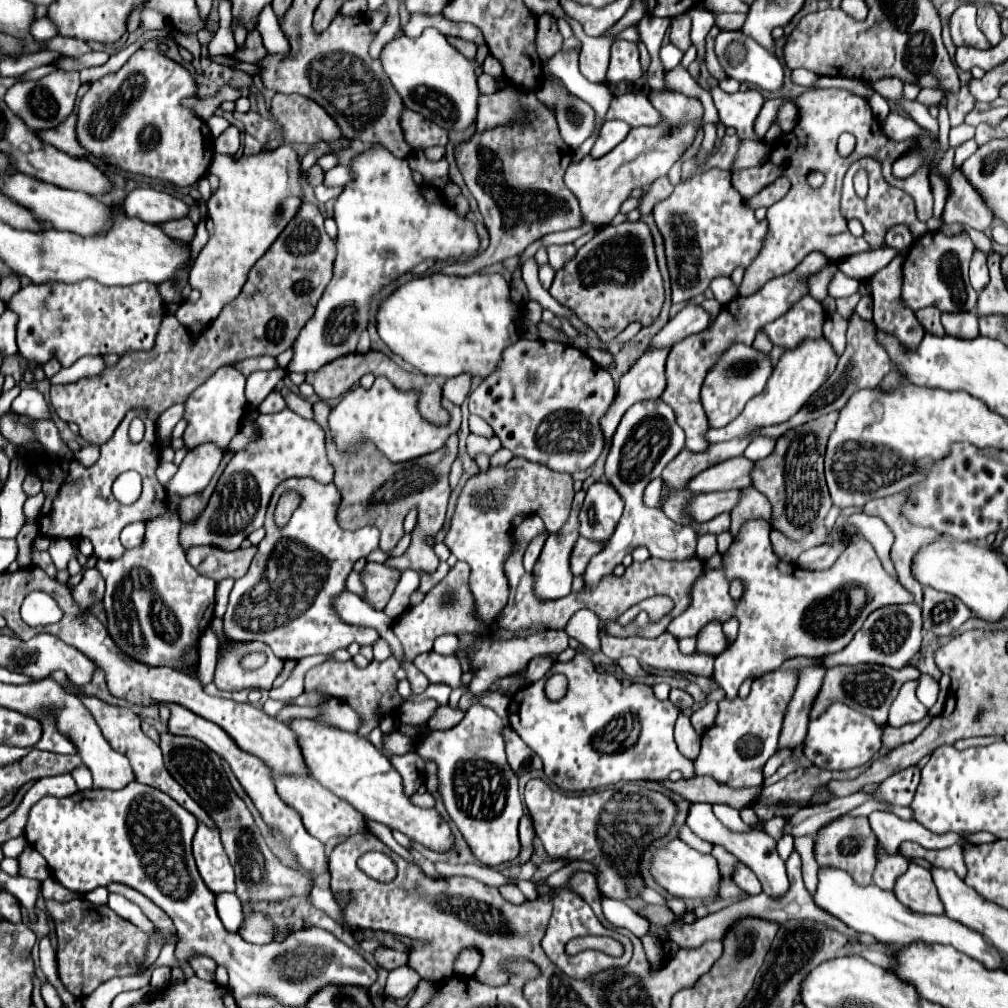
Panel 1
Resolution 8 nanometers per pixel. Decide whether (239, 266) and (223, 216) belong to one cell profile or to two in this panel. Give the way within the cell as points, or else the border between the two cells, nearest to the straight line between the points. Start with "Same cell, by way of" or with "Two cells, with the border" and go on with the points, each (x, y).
Same cell, by way of (239, 240)

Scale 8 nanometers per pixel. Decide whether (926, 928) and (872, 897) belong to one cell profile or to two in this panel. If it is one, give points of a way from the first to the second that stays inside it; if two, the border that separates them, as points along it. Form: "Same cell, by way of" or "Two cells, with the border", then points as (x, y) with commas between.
Same cell, by way of (899, 915)

